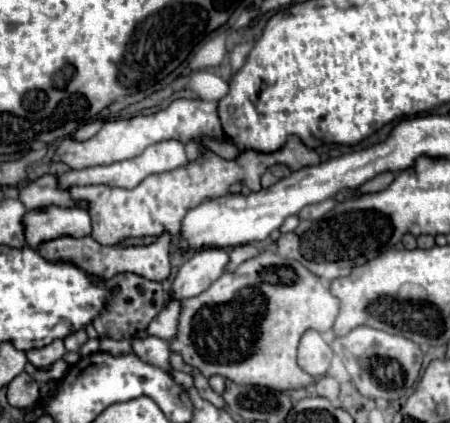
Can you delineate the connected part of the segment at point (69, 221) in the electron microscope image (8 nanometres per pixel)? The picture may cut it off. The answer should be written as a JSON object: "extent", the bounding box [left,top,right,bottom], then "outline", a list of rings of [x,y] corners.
{"extent":[26,207,92,247],"outline":[[[46,207],[26,213],[26,241],[30,247],[38,247],[42,239],[54,239],[54,235],[78,235],[92,233],[92,221],[86,209],[74,207]]]}

